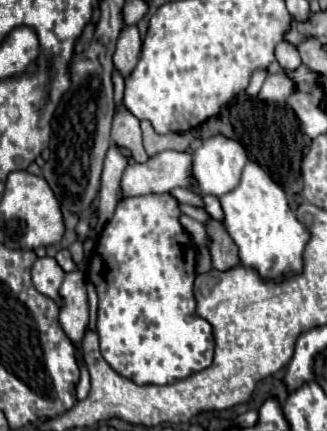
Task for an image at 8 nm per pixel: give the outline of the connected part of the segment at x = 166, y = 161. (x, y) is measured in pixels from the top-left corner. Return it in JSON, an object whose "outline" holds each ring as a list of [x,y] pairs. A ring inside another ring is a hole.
{"outline":[[[162,151],[156,157],[150,157],[148,163],[144,163],[144,165],[136,163],[136,165],[128,165],[126,167],[124,177],[122,177],[122,193],[126,197],[136,197],[136,195],[150,195],[150,193],[166,193],[166,191],[170,191],[174,187],[184,187],[184,189],[194,191],[196,195],[200,195],[202,201],[204,201],[206,211],[214,219],[222,221],[222,209],[220,209],[218,197],[204,193],[196,185],[196,177],[194,177],[192,169],[194,169],[194,153],[192,151]]]}

